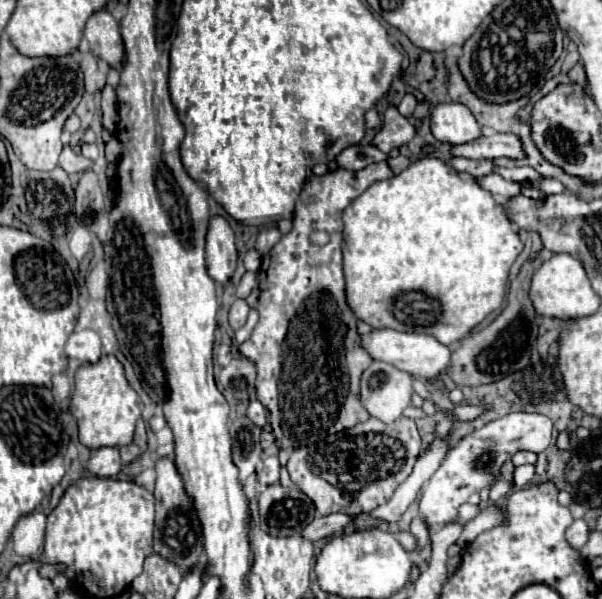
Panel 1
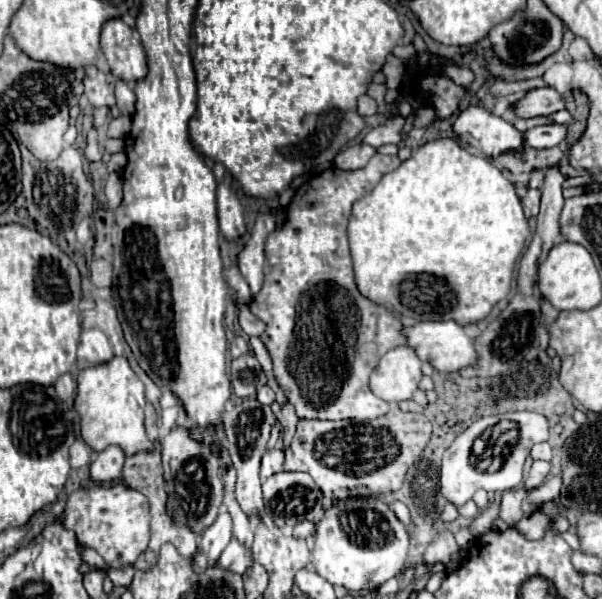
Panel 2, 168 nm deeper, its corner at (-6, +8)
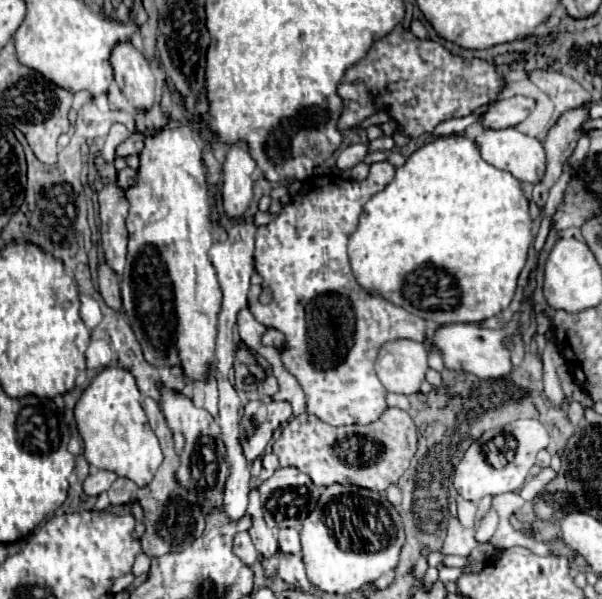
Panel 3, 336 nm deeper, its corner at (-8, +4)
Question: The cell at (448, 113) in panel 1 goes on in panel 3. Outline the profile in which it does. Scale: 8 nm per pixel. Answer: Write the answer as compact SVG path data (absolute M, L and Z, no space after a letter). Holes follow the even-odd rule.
M484 127L484 131L476 137L476 145L482 153L482 159L498 169L504 169L508 173L512 173L518 181L528 181L528 183L538 183L544 177L544 169L546 169L546 157L544 157L544 149L540 145L538 139L532 139L524 133L520 133L516 127L508 127L508 129L488 129Z

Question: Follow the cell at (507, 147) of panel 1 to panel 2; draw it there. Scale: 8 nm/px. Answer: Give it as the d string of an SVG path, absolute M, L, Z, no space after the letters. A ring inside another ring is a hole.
M542 125L542 127L534 127L528 129L524 133L524 145L526 147L534 147L534 149L544 149L544 147L554 147L564 143L564 139L568 137L568 129L566 125Z

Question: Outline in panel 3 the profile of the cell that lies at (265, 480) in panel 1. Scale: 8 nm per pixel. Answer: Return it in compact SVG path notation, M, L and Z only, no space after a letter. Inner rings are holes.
M266 453L266 455L262 457L262 473L260 473L260 479L264 481L264 479L272 477L276 469L278 469L278 459L276 459L276 455L274 455L274 453Z

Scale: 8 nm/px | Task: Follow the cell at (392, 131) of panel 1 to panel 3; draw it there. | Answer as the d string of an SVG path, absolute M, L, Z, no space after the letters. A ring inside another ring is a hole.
M358 143L358 145L350 145L346 147L340 157L336 159L336 167L340 171L346 171L346 169L352 169L356 163L364 161L368 155L368 145L366 143Z

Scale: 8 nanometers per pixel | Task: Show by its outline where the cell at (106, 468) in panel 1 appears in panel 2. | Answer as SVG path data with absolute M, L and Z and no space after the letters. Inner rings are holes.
M108 447L96 455L90 465L90 479L96 483L112 483L120 479L124 465L124 453L120 447Z

